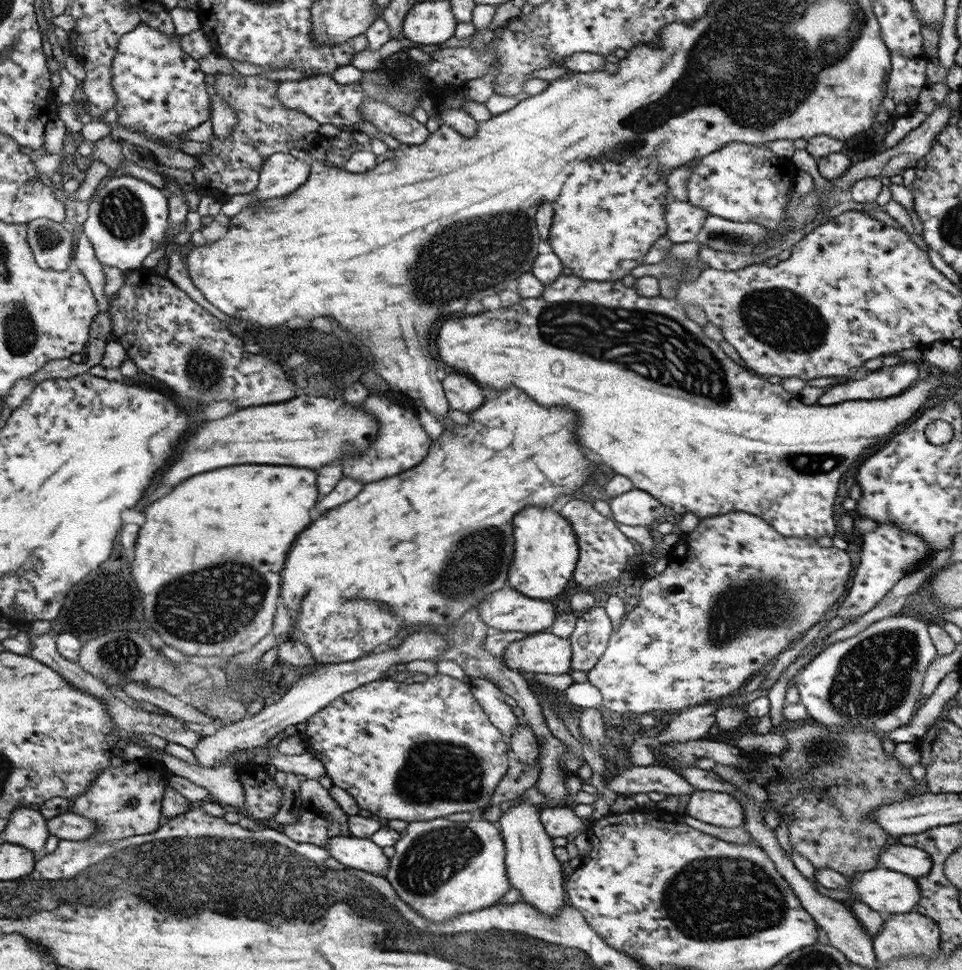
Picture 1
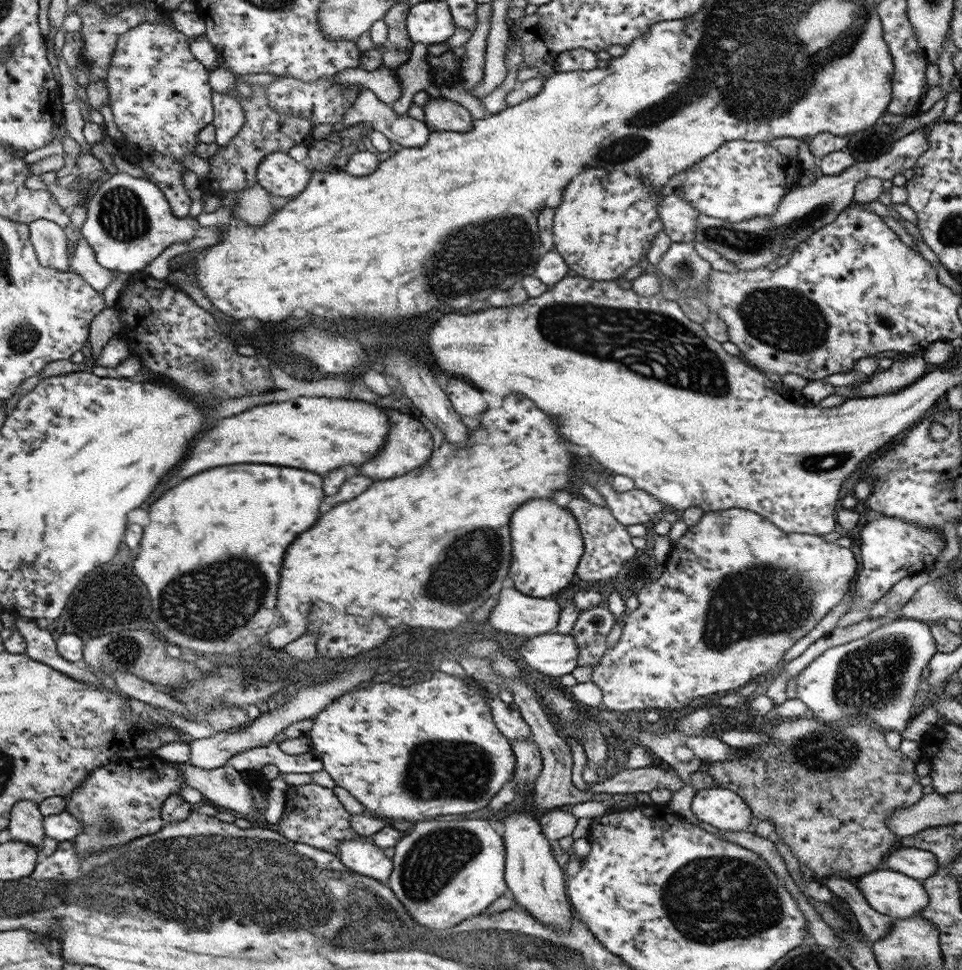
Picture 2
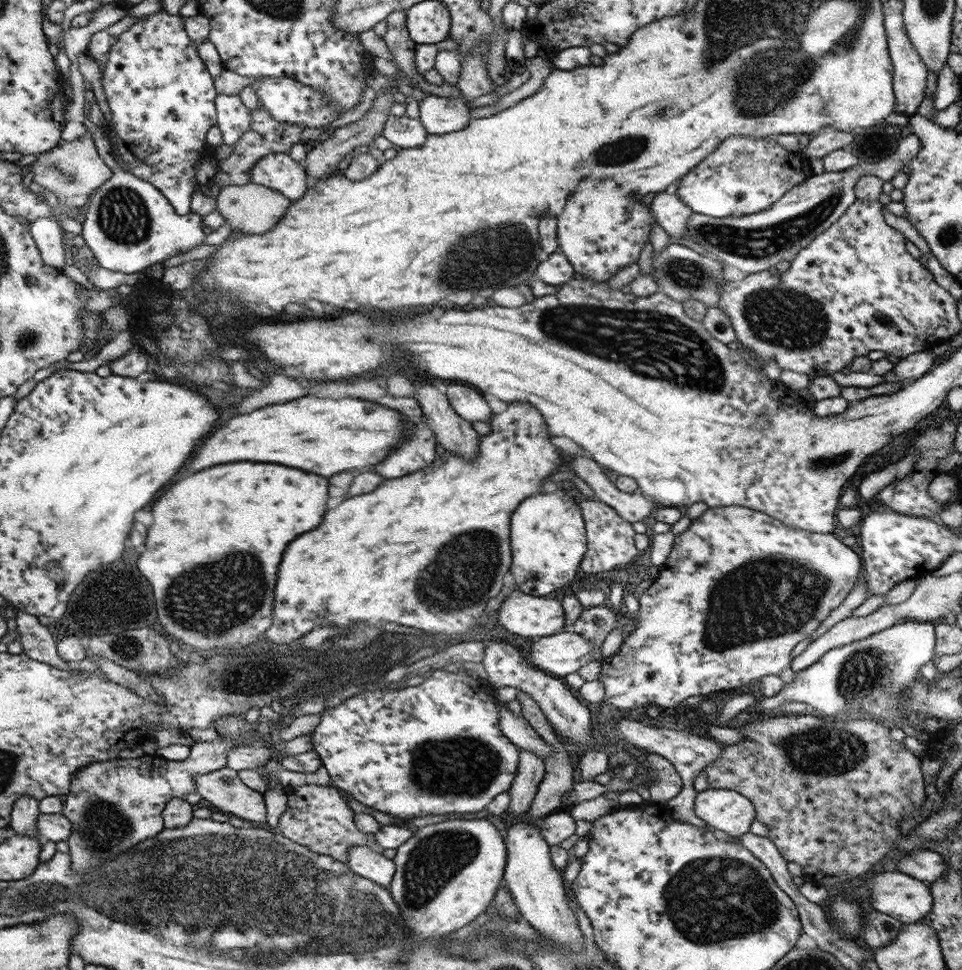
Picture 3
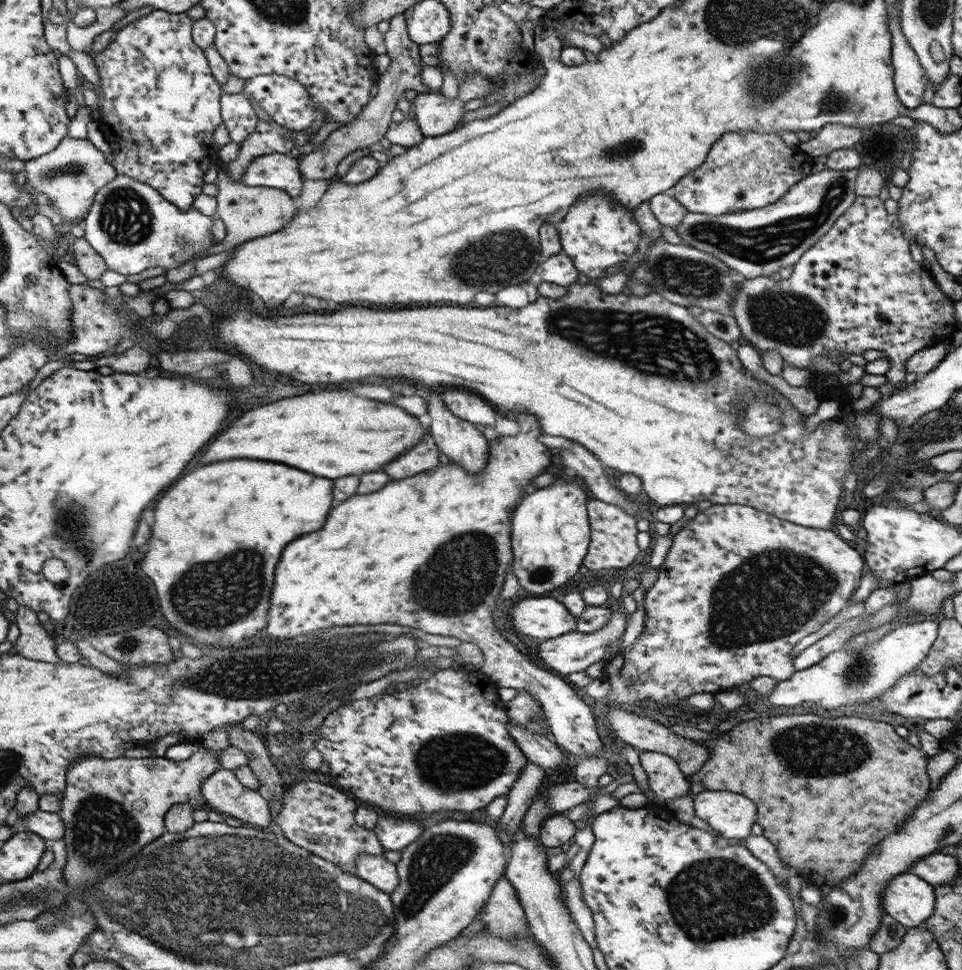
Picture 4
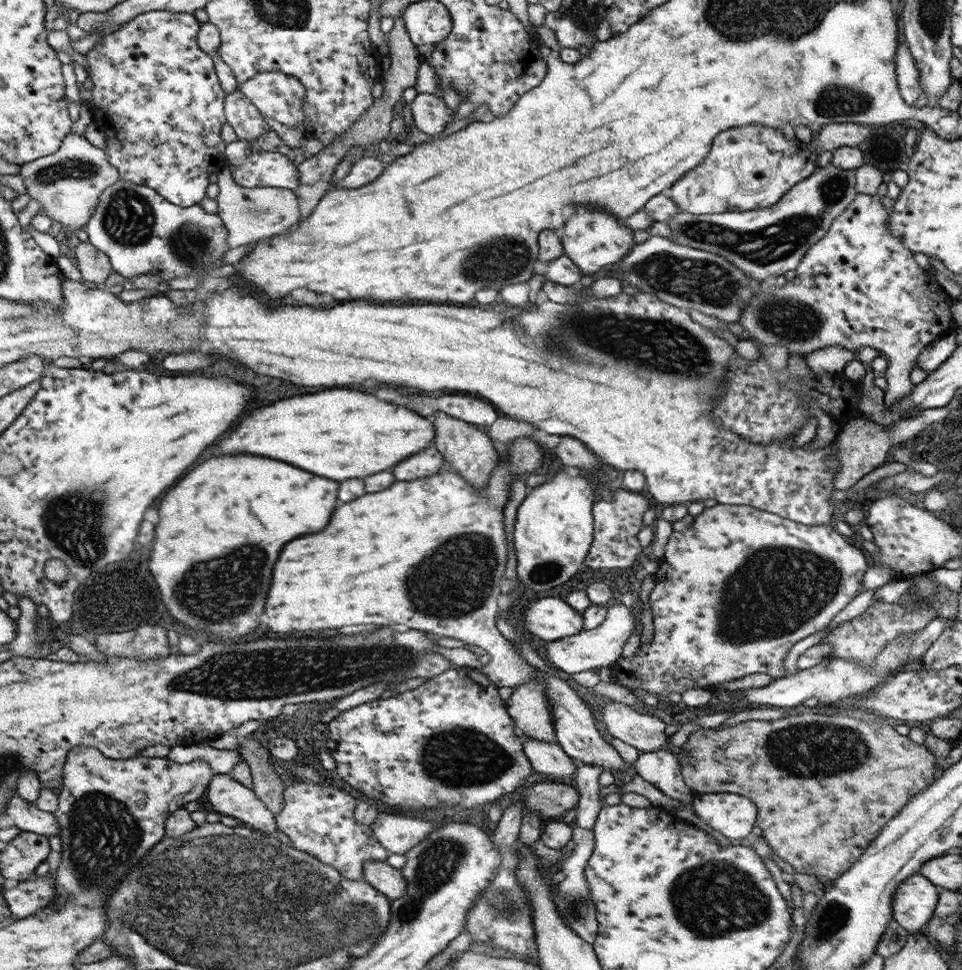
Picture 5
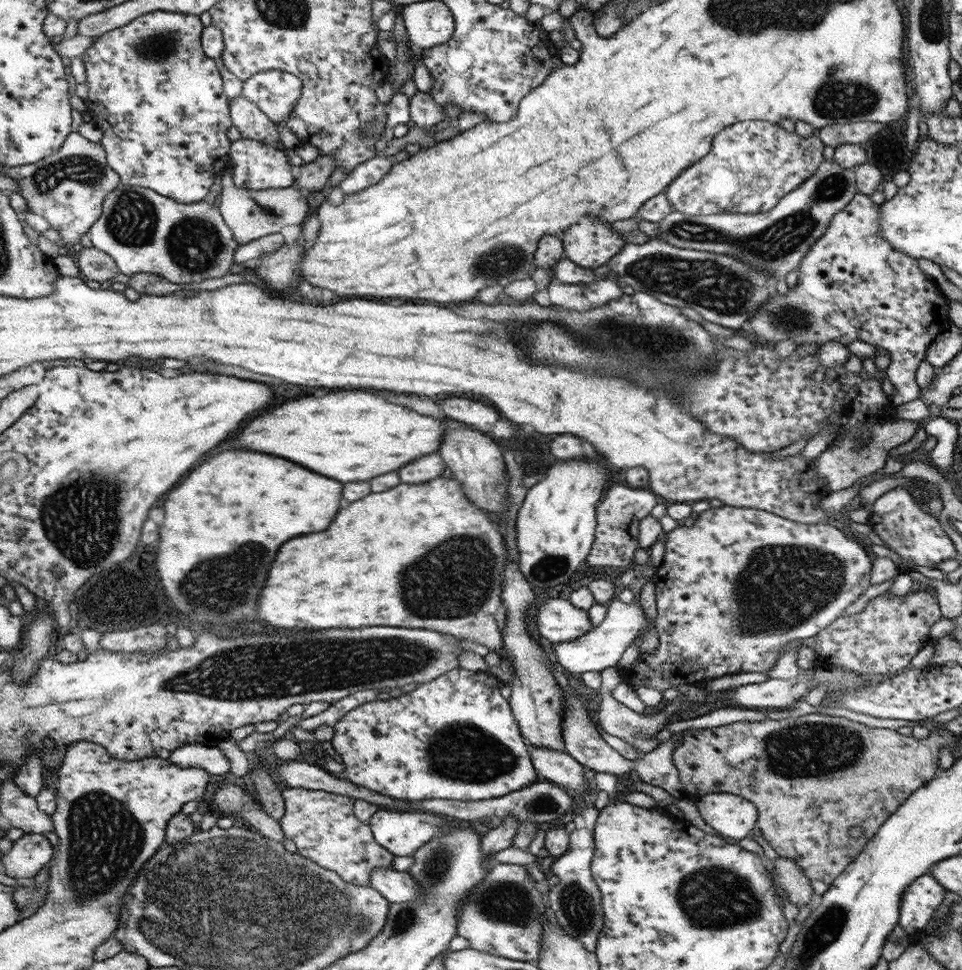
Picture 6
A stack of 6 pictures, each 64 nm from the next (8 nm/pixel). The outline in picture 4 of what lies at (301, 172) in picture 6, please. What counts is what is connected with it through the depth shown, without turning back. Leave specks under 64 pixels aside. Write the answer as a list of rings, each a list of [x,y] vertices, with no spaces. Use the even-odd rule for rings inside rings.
[[[392,15],[390,28],[383,33],[387,55],[391,59],[390,67],[381,74],[377,80],[378,93],[369,104],[361,111],[354,121],[348,121],[346,126],[332,132],[321,147],[301,158],[302,178],[310,180],[327,180],[336,178],[338,165],[345,156],[363,148],[378,147],[378,142],[385,137],[389,125],[392,122],[392,112],[397,108],[398,99],[404,96],[406,90],[415,90],[416,93],[438,93],[441,89],[431,92],[430,88],[422,82],[420,72],[422,70],[422,58],[419,52],[419,44],[412,41],[406,26],[405,16]]]

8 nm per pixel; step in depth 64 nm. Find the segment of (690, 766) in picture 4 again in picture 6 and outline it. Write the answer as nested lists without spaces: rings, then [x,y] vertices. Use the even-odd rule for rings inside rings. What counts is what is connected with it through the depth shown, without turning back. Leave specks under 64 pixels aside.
[[[614,669],[604,670],[602,684],[598,692],[601,694],[602,701],[600,702],[600,707],[598,712],[595,714],[595,722],[600,730],[604,730],[612,736],[618,736],[628,742],[635,749],[641,752],[647,753],[652,752],[657,746],[662,746],[660,740],[658,739],[658,732],[664,730],[664,722],[662,722],[662,716],[656,716],[654,718],[654,713],[648,713],[646,715],[638,714],[634,712],[634,709],[624,706],[621,702],[618,702],[616,698],[612,696],[612,689],[622,682],[620,675],[616,673]]]

